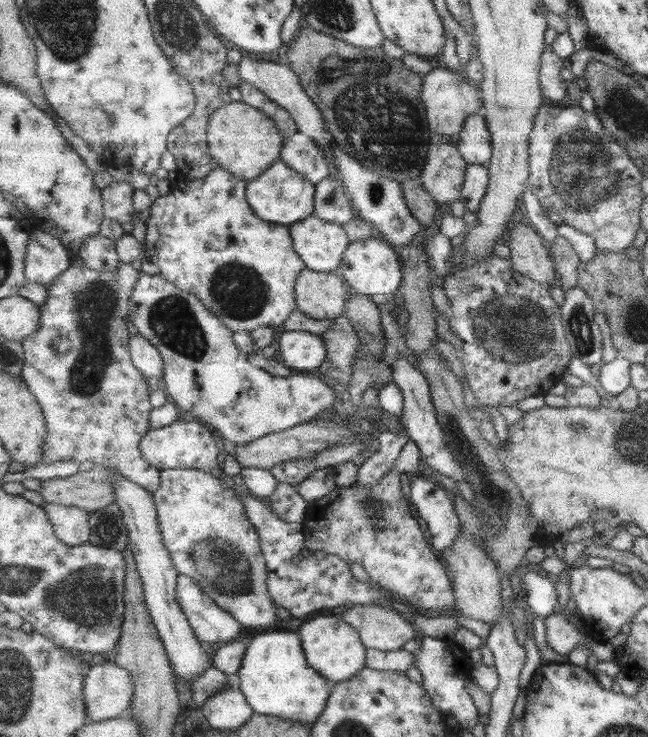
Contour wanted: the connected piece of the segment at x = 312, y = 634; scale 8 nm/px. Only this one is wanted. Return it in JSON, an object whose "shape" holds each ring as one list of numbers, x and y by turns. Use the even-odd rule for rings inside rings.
{"shape":[[321,616,303,623,297,632,302,639,306,659,332,684,340,683,356,676,366,667,367,648,363,645,358,630,339,616]]}

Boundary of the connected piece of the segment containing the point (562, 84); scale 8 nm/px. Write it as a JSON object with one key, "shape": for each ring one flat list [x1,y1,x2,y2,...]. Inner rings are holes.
{"shape":[[547,45,546,53,542,56,542,72,540,73,540,85,542,94,548,102,559,102,567,98,567,84,561,76,563,70,563,58]]}

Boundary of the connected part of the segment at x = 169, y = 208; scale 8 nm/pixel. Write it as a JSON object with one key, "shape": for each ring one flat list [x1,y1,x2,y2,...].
{"shape":[[218,167,207,177,172,181,168,195,160,196,143,216,147,223,144,243,147,260,183,290,191,291,233,332,266,326,277,328,298,308,296,286,306,263,294,247,290,228,259,218,246,197,248,181]]}

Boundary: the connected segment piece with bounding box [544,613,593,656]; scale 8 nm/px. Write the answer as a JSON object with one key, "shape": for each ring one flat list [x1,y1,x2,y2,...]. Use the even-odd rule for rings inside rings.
{"shape":[[554,613,544,618,547,625,547,641,559,654,571,655,581,643,591,644,592,638,588,634,579,634,579,629,564,618,562,614]]}

